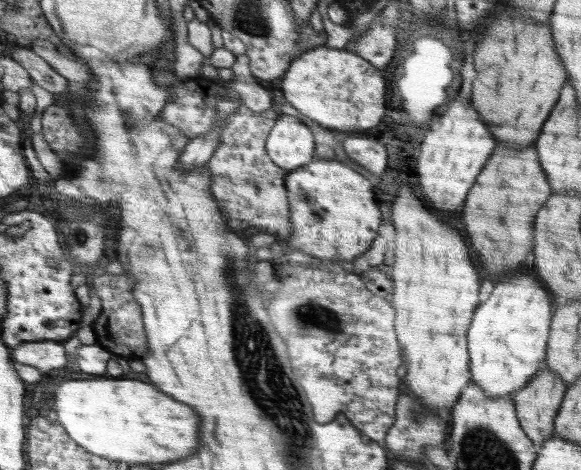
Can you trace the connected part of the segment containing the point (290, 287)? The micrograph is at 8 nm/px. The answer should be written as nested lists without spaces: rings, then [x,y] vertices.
[[[302,251],[277,257],[275,277],[279,279],[281,289],[273,295],[267,307],[269,319],[277,335],[285,339],[291,369],[301,373],[295,377],[313,405],[317,423],[329,423],[331,417],[341,411],[359,431],[385,448],[385,436],[395,423],[396,403],[401,389],[395,369],[403,361],[393,329],[393,307],[385,298],[373,295],[355,273],[345,271],[340,264],[323,263],[320,259],[303,255]]]

